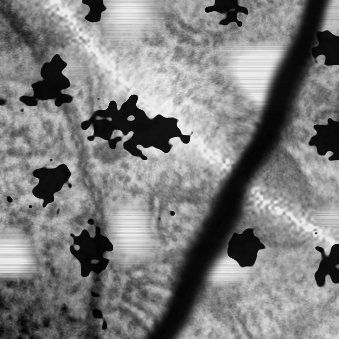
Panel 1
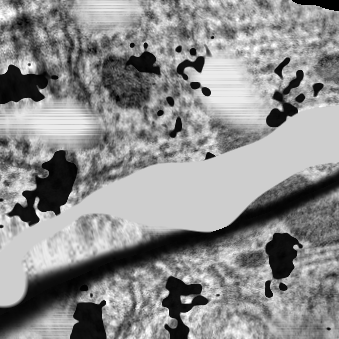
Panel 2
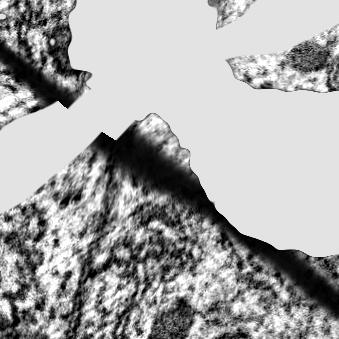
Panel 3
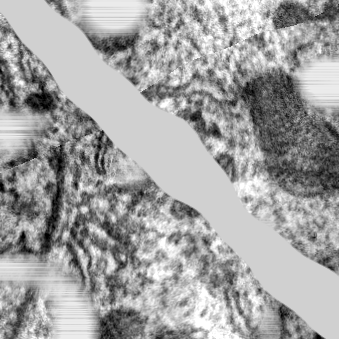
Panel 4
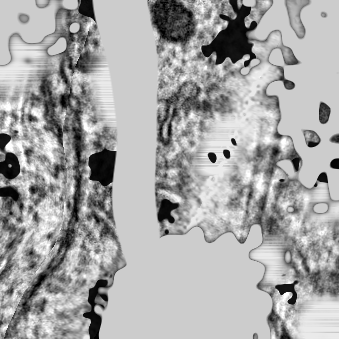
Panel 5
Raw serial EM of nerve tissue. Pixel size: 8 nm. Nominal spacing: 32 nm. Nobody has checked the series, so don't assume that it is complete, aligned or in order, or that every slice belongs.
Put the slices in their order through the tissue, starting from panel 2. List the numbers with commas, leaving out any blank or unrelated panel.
2, 3, 5, 1, 4

